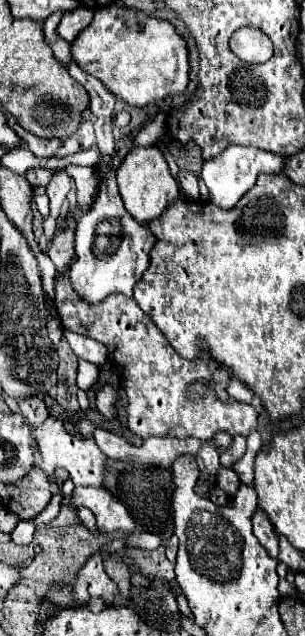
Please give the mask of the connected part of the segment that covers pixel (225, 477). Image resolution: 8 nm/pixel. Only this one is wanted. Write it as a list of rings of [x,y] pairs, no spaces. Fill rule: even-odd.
[[[221,468],[221,470],[219,470],[217,482],[221,482],[219,486],[221,486],[227,494],[235,494],[237,488],[239,488],[239,478],[237,478],[237,474],[235,474],[233,470],[229,470],[229,468]]]

